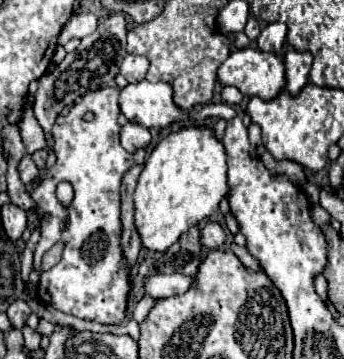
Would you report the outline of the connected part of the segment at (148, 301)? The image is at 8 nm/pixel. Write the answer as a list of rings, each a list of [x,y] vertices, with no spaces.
[[[143,296],[143,298],[137,302],[135,310],[133,310],[133,318],[135,318],[137,322],[143,322],[143,320],[145,320],[145,316],[149,314],[149,310],[151,310],[155,304],[157,304],[157,298]]]

